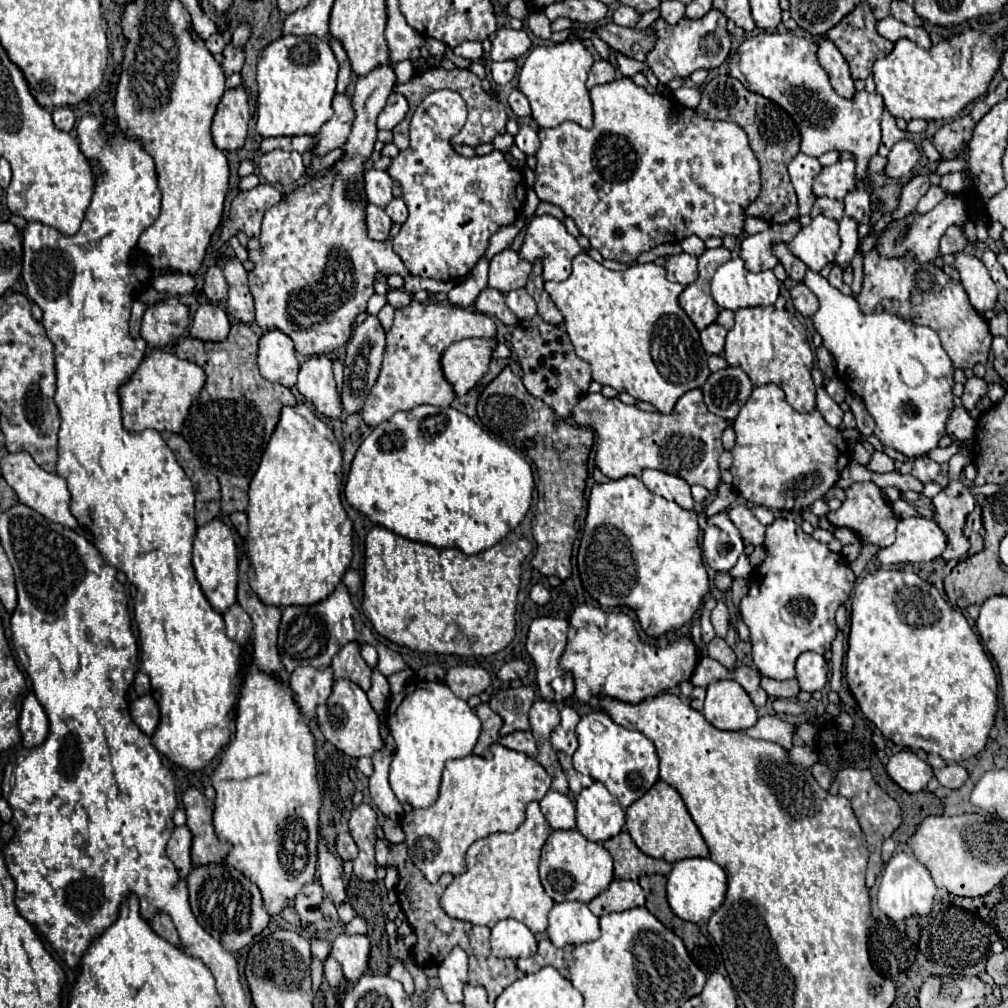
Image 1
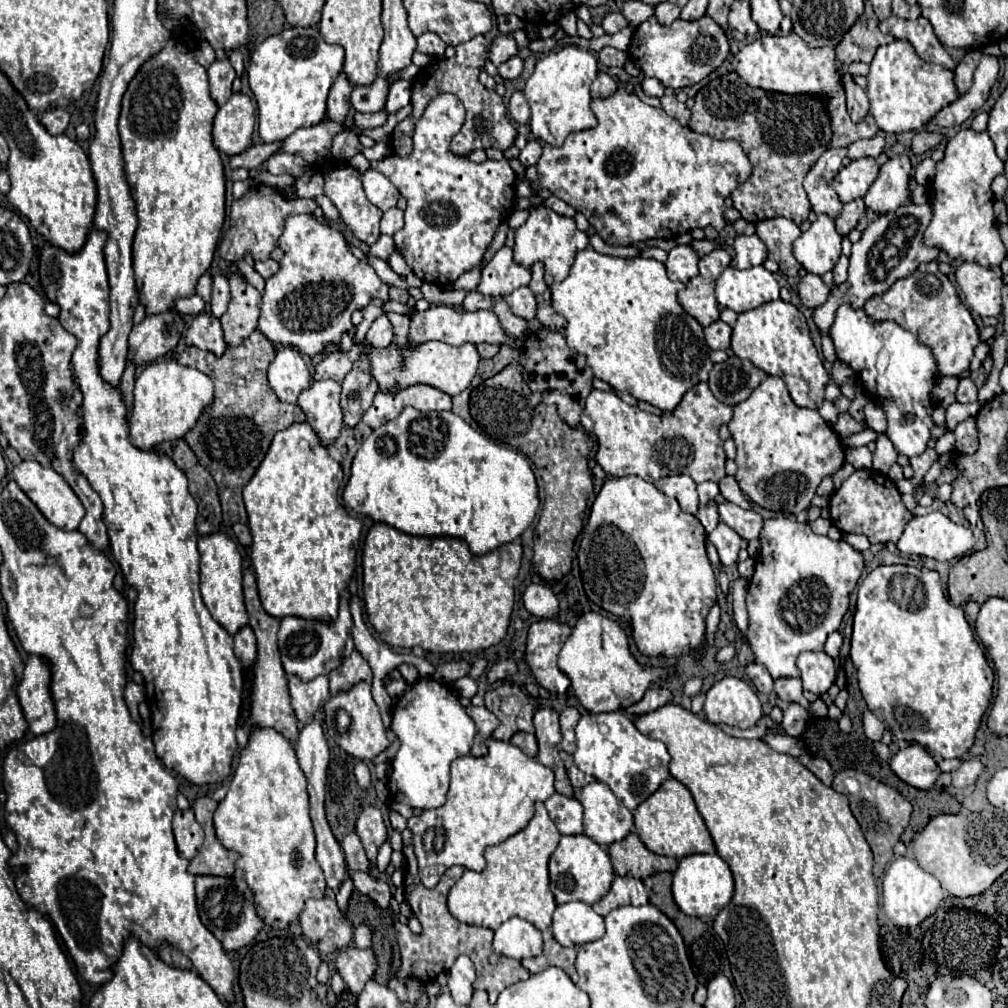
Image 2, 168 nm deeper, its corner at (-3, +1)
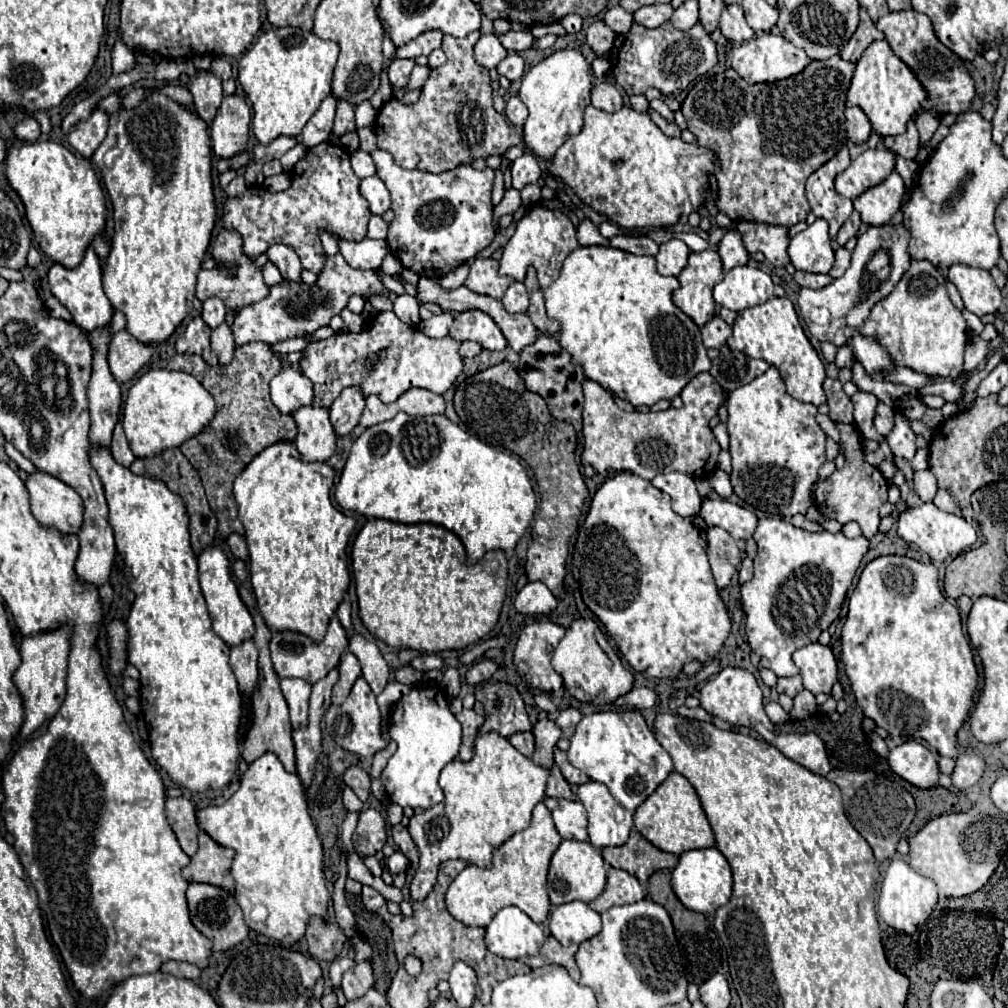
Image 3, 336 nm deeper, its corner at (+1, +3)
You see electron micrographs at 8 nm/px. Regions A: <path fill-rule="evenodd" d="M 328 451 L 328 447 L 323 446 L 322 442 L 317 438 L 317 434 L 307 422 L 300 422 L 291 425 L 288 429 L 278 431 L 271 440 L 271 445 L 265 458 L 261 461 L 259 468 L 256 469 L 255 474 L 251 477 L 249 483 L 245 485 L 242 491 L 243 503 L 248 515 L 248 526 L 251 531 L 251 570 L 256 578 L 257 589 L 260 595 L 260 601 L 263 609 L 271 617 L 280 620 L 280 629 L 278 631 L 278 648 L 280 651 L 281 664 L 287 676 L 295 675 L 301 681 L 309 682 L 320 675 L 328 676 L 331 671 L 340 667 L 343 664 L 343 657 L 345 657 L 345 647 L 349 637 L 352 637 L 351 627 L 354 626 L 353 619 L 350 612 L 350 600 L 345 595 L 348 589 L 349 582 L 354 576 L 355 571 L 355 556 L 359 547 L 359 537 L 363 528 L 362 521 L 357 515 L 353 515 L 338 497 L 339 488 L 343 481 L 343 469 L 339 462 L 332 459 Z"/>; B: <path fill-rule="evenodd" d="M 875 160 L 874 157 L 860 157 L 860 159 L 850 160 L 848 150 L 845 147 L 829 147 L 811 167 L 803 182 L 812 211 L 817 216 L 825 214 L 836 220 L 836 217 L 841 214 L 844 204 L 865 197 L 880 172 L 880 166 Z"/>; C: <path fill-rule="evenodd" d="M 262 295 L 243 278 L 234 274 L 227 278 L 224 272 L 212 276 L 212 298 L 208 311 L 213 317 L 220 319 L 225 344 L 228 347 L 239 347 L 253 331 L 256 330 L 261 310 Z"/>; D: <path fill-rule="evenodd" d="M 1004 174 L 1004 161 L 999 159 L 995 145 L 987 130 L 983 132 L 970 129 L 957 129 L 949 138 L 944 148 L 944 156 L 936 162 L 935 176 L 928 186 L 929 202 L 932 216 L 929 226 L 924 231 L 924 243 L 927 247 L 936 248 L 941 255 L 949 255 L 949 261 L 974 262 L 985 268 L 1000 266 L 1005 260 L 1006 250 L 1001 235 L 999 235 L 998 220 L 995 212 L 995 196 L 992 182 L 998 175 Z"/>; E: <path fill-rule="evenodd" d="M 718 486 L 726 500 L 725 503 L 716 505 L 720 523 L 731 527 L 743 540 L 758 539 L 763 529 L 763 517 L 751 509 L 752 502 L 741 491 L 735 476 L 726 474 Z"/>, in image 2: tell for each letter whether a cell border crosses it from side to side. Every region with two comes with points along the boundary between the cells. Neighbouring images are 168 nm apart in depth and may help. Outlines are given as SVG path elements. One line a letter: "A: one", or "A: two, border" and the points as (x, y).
A: two, border (344, 595), (339, 599), (337, 614), (331, 623), (290, 615), (284, 616), (280, 620)
B: two, border (850, 160), (834, 175), (831, 184), (838, 198), (844, 203)
C: two, border (228, 278), (230, 299), (225, 312), (220, 318)
D: one
E: two, border (726, 501), (734, 502), (743, 508), (748, 507), (750, 509)

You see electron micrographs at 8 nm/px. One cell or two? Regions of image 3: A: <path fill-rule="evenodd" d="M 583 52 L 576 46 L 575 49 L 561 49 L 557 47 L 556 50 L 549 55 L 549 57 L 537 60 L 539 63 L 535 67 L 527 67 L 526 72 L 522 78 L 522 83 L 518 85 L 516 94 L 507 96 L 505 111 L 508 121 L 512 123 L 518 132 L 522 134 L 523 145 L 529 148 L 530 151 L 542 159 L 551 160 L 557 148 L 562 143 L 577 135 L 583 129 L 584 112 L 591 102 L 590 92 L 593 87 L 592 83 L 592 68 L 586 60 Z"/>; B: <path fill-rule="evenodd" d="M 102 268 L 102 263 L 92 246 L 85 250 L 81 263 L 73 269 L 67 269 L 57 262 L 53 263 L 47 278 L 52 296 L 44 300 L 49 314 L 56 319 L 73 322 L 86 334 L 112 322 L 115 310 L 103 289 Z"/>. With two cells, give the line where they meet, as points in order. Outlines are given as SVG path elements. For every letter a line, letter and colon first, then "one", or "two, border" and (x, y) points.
A: two, border (517, 93), (518, 98), (527, 109), (527, 116), (521, 132)
B: two, border (52, 296), (66, 309), (72, 321)

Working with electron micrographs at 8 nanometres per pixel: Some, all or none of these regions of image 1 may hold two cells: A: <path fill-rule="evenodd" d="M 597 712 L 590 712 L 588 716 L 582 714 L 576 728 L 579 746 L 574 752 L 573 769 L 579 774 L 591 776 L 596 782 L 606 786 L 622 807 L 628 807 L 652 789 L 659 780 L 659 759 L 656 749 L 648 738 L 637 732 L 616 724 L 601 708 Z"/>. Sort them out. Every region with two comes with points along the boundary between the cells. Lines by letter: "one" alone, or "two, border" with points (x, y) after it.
A: one

